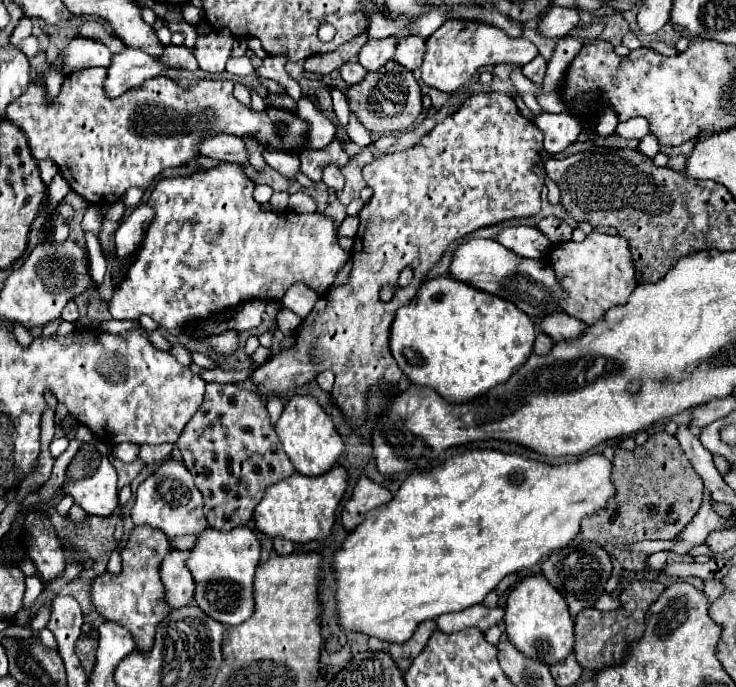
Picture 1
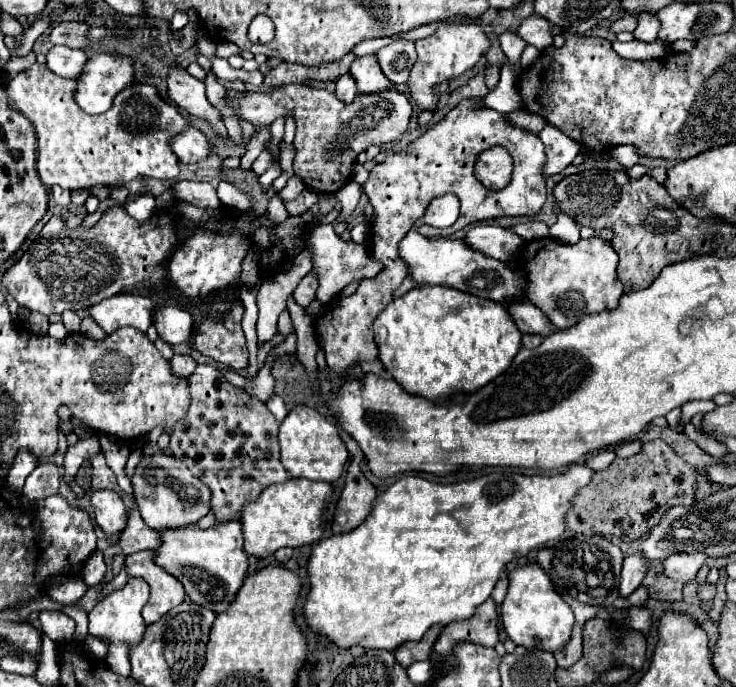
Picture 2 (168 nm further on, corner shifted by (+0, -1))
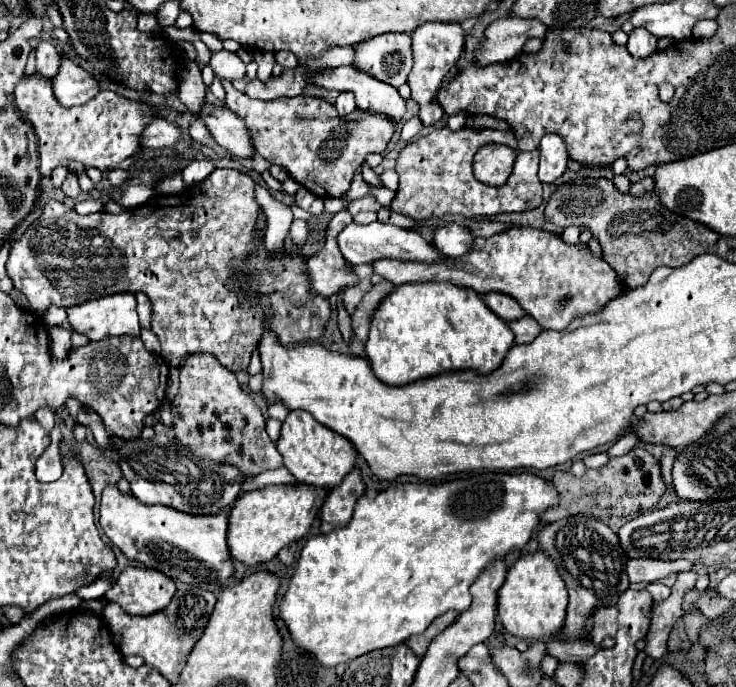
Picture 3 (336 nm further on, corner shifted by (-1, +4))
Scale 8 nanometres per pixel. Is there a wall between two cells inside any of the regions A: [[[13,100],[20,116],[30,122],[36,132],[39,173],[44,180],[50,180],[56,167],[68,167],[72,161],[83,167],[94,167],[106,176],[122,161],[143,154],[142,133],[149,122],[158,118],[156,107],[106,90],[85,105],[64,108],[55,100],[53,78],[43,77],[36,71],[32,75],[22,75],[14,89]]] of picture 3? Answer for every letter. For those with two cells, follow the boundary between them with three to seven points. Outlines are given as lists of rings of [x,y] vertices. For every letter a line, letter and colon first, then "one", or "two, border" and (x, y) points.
A: one

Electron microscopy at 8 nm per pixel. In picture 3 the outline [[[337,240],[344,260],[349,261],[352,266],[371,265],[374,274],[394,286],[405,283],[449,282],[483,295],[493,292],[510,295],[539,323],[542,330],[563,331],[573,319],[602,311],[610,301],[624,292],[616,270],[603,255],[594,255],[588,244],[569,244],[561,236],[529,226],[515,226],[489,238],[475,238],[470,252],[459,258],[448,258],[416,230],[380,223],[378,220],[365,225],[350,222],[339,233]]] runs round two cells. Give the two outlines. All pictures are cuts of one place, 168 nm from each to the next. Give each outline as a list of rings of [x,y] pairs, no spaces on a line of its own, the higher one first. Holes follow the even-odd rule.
[[[378,220],[365,225],[350,222],[337,236],[338,245],[344,260],[349,261],[352,266],[370,264],[381,259],[396,259],[399,261],[413,261],[431,265],[445,263],[448,256],[444,255],[434,243],[426,241],[424,237],[413,229],[403,229],[398,225],[380,223]]]
[[[515,226],[489,238],[475,238],[468,254],[459,258],[448,258],[443,264],[426,265],[386,258],[369,265],[374,274],[394,286],[405,283],[449,282],[462,288],[473,289],[483,295],[493,292],[510,295],[539,323],[542,330],[563,331],[573,319],[602,311],[610,301],[624,292],[616,270],[609,265],[609,261],[606,261],[603,255],[594,255],[588,244],[582,242],[569,244],[564,242],[561,236],[529,226]]]

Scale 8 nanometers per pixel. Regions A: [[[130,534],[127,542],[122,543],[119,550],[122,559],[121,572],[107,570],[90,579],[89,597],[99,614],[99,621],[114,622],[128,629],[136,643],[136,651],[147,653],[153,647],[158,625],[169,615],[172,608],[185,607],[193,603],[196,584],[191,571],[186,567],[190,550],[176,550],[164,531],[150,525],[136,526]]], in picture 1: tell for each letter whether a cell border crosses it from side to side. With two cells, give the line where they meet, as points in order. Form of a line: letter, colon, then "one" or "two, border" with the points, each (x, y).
A: two, border (176, 550), (161, 562), (159, 570), (160, 581), (165, 589), (165, 599), (172, 607)

